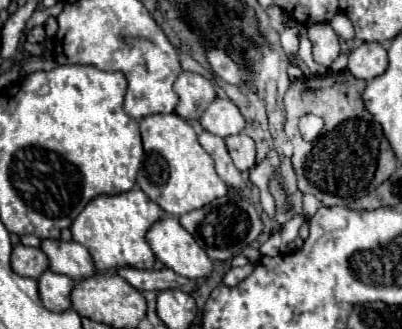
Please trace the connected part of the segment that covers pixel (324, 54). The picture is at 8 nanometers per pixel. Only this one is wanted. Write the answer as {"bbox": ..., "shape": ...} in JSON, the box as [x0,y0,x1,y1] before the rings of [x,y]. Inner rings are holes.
{"bbox":[307,22,339,66],"shape":[[[317,22],[307,26],[307,36],[313,44],[313,58],[317,64],[331,66],[331,62],[339,56],[339,36],[331,28],[329,22]]]}

